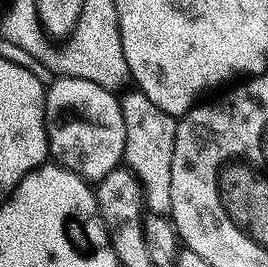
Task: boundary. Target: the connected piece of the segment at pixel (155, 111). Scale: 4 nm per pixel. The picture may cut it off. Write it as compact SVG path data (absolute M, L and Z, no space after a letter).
M139 90L123 93L120 105L122 118L126 120L126 150L124 158L144 187L144 202L153 216L172 214L172 187L174 186L174 146L178 134L177 117L166 114L159 106L154 106L150 98Z

